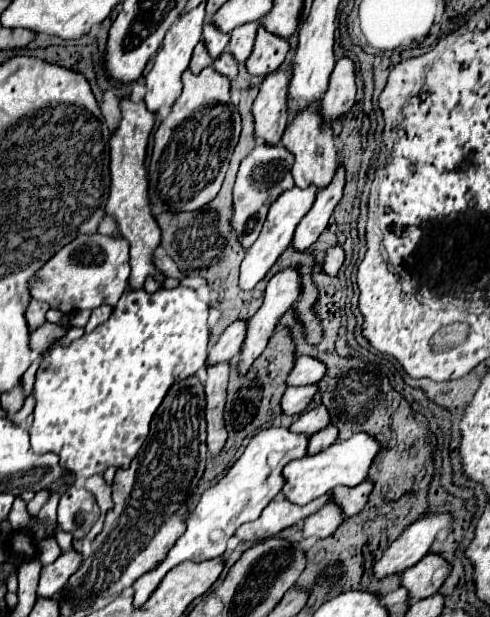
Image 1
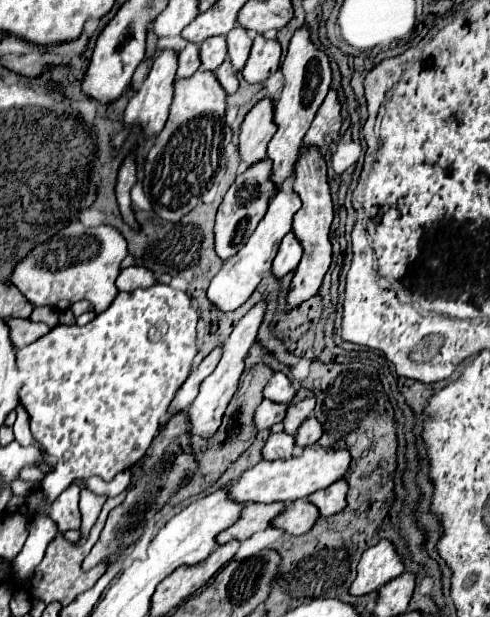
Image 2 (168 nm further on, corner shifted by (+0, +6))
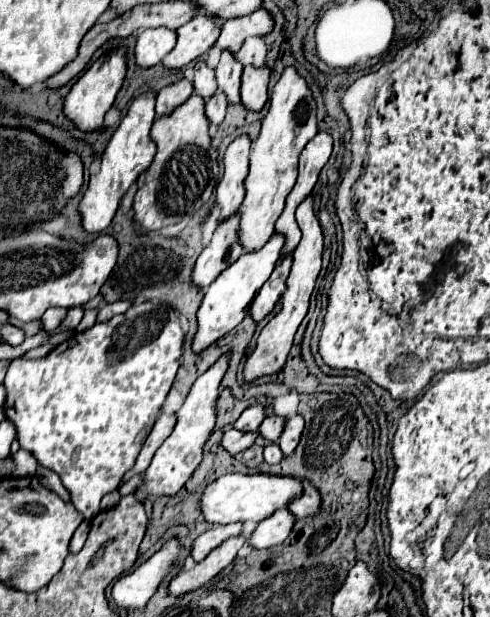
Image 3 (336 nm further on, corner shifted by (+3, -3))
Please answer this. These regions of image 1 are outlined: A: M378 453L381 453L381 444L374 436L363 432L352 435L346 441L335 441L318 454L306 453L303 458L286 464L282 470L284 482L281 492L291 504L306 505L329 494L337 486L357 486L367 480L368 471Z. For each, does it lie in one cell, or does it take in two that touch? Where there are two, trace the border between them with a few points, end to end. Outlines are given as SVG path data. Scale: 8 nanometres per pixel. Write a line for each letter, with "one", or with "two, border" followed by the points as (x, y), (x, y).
A: one

